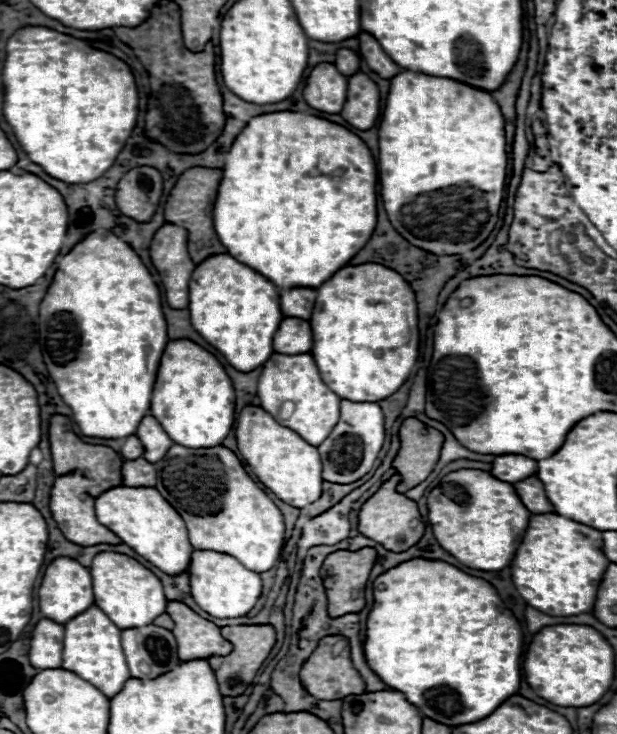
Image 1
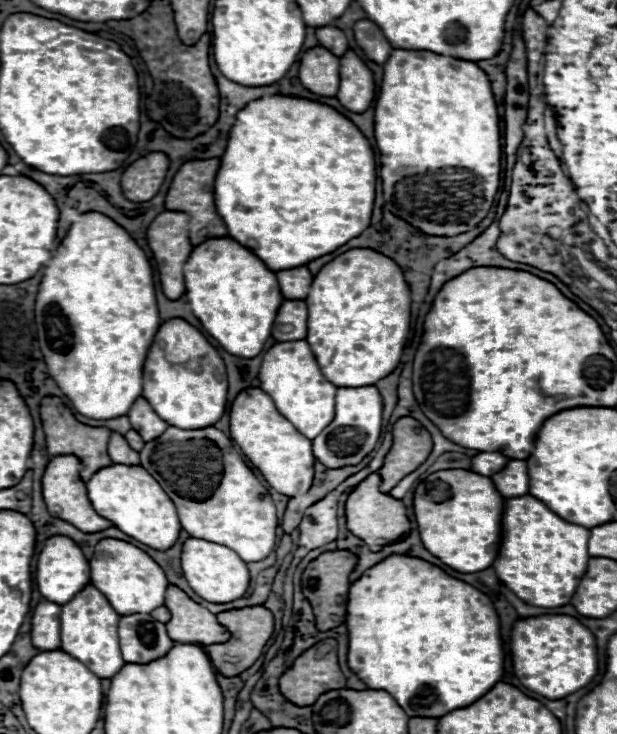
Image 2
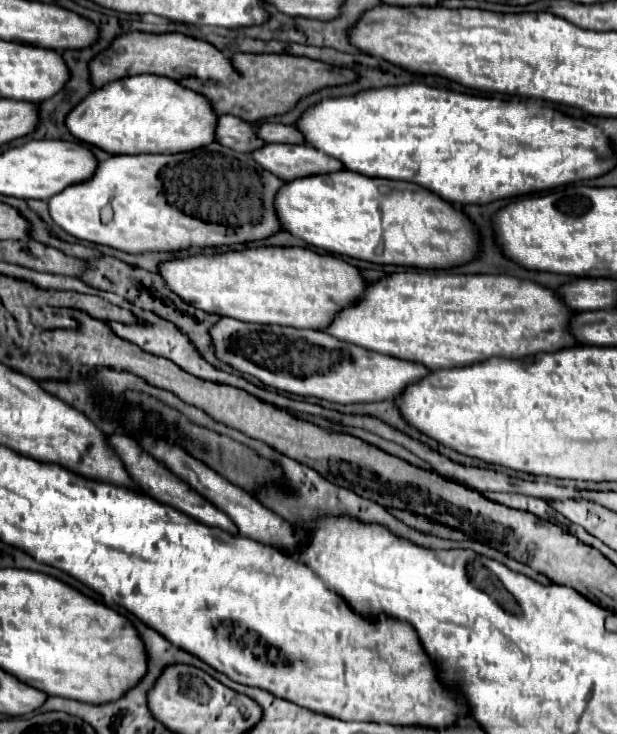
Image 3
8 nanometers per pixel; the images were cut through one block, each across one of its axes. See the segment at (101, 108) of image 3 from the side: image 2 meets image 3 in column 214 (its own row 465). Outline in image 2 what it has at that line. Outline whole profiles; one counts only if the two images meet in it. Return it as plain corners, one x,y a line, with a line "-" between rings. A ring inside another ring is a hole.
114,464
102,468
92,476
86,488
94,510
134,540
160,552
166,552
178,540
182,526
178,524
176,508
166,492
162,492
162,486
142,466

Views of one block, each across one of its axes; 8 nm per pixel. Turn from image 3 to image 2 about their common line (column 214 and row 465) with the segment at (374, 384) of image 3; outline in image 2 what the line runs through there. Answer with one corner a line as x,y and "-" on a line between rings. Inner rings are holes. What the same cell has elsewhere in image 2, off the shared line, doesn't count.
362,386
362,388
338,388
336,390
336,416
334,420
322,430
320,436
314,438
312,450
314,458
322,462
326,468
344,468
356,466
368,456
382,432
382,396
376,386

